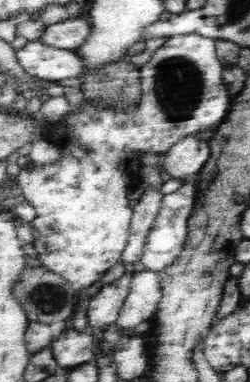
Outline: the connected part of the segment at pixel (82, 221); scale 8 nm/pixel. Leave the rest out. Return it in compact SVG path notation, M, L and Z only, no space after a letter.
M183 35L167 38L151 59L138 69L140 94L137 103L127 107L129 113L113 111L111 107L83 105L73 117L69 117L71 141L57 143L65 153L63 161L45 167L20 169L17 182L21 184L27 202L35 209L35 219L29 221L35 237L33 245L39 253L39 261L49 272L57 273L69 284L89 287L121 261L132 218L127 191L131 185L131 175L139 173L143 167L137 153L167 153L177 140L197 136L201 129L207 127L216 129L228 115L233 98L222 78L223 64L216 51L216 41L207 37Z

